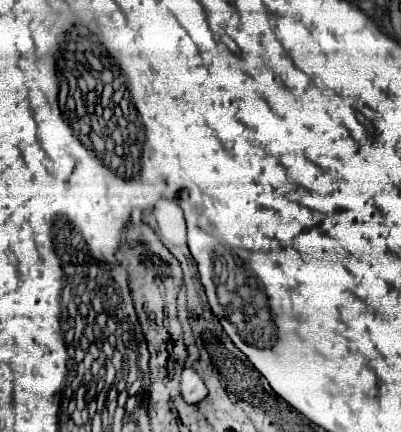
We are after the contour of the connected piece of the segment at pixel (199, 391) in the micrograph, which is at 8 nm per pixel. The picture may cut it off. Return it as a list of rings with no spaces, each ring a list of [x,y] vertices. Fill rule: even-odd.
[[[184,369],[182,371],[180,391],[182,391],[182,397],[184,397],[186,403],[200,403],[208,395],[208,389],[206,389],[204,381],[198,377],[198,373],[194,369]]]

